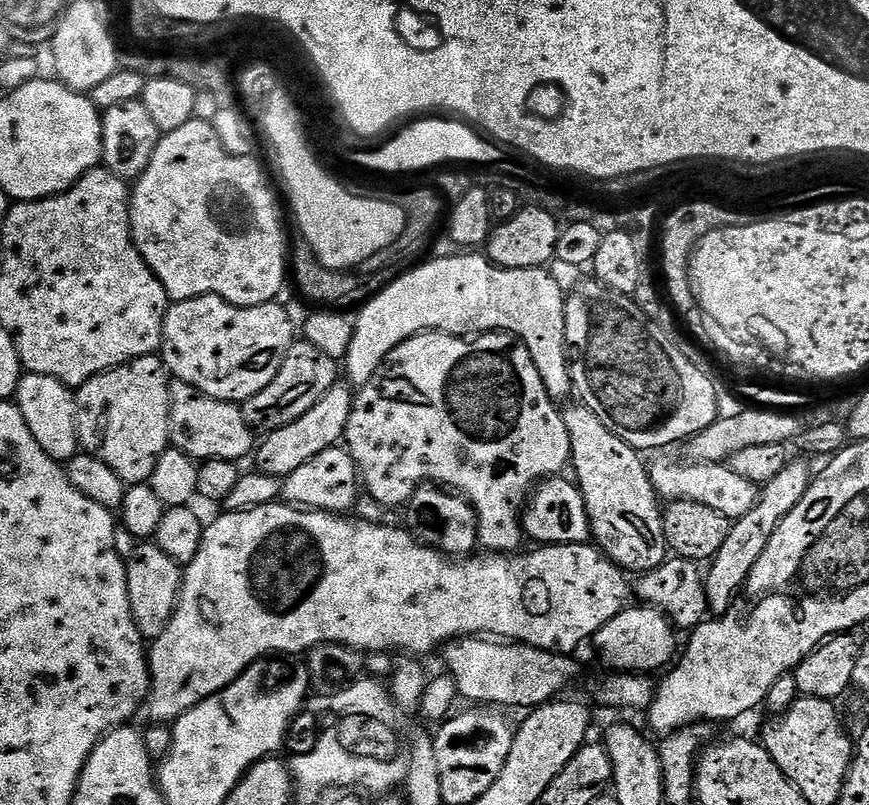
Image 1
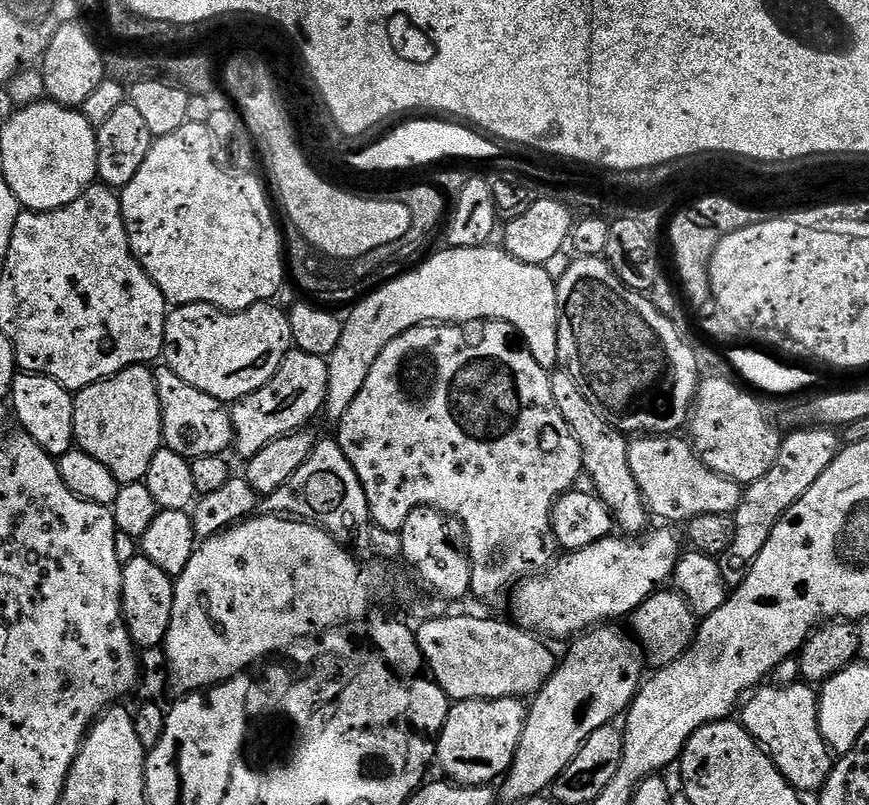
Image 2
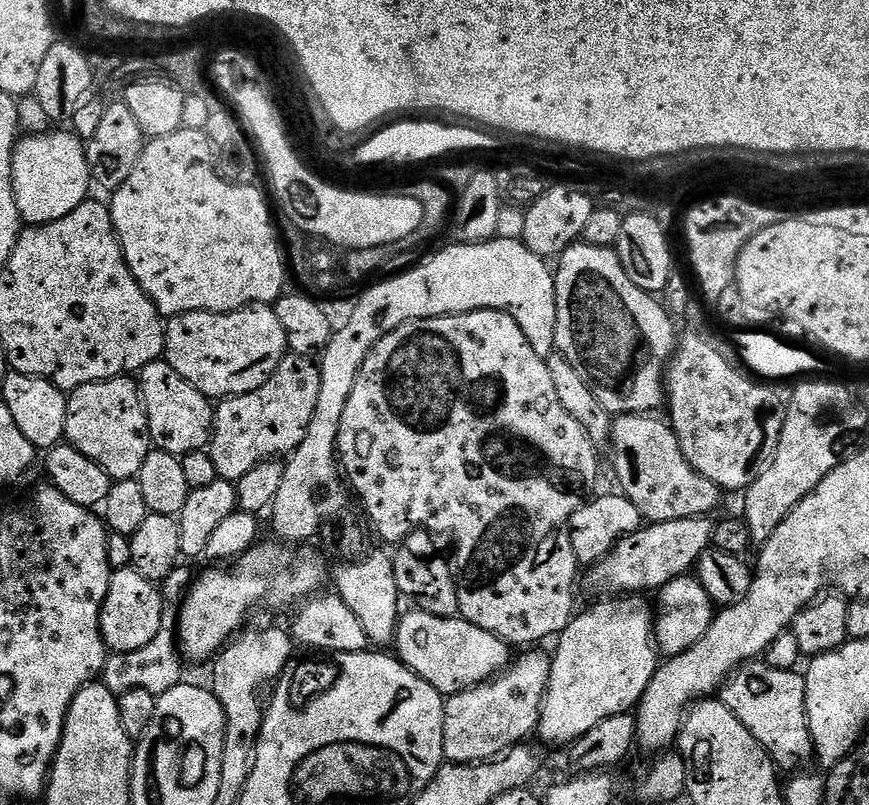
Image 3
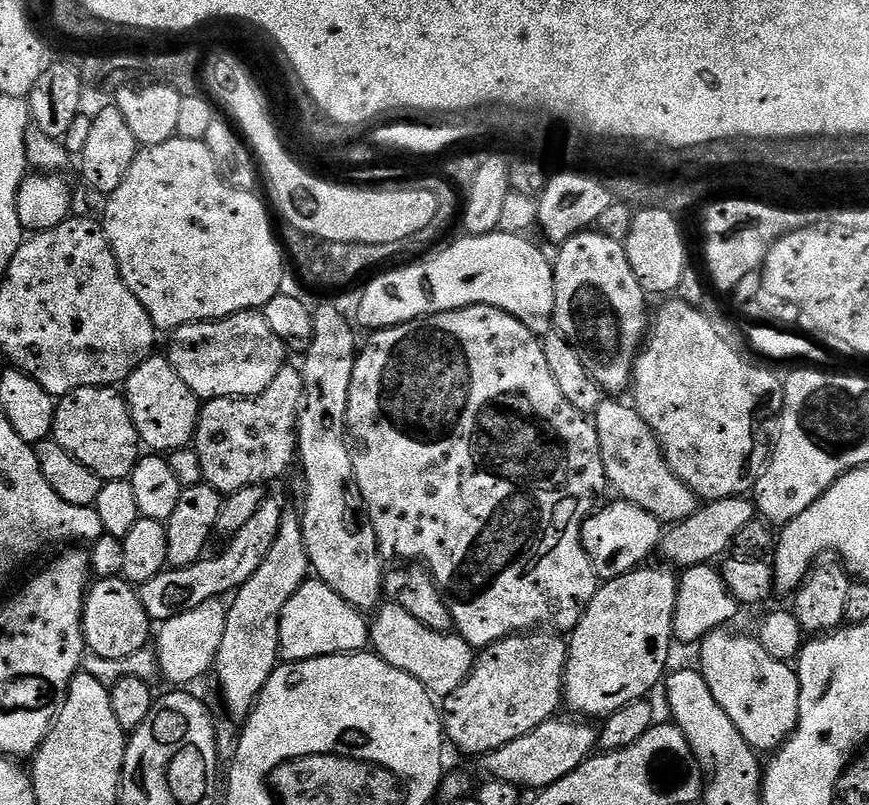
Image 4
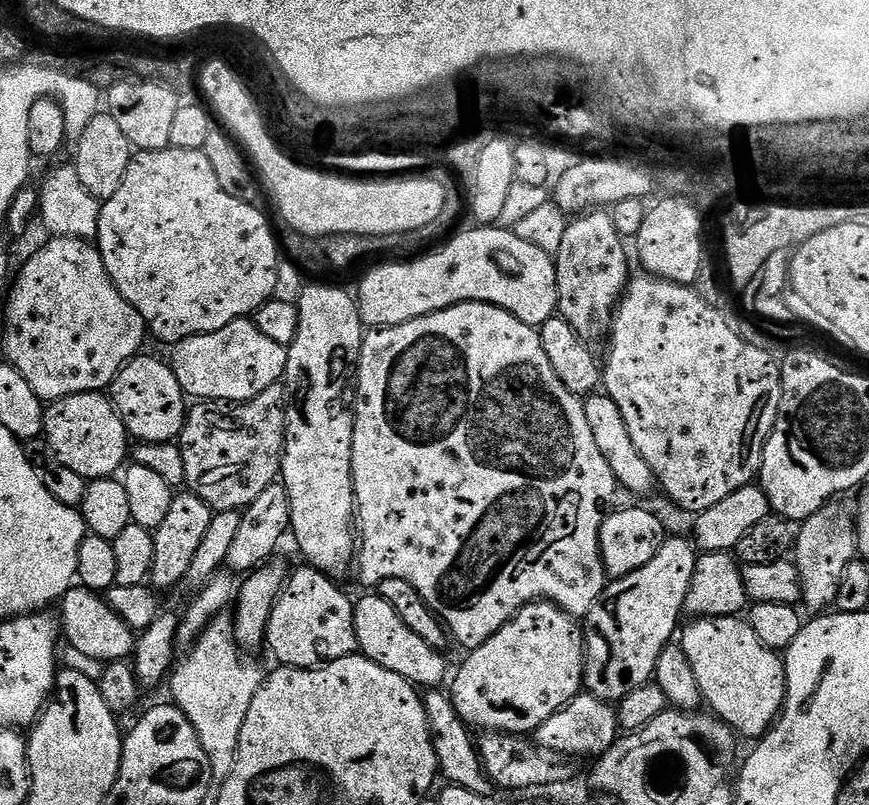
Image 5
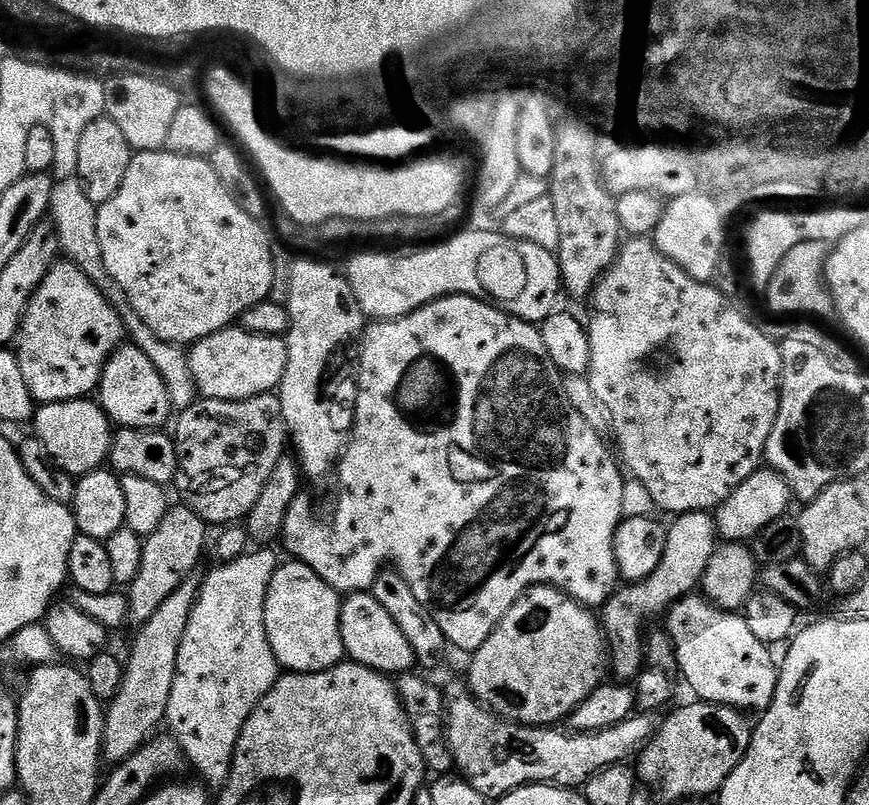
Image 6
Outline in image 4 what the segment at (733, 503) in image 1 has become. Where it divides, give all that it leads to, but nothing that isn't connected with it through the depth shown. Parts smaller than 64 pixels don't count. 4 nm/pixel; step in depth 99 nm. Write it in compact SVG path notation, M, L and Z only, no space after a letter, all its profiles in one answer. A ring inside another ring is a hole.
M606 398L594 413L594 423L608 482L619 499L642 506L642 510L654 514L664 526L679 524L696 513L698 498L694 490L670 470L654 430L650 430L631 403L623 404L620 398Z

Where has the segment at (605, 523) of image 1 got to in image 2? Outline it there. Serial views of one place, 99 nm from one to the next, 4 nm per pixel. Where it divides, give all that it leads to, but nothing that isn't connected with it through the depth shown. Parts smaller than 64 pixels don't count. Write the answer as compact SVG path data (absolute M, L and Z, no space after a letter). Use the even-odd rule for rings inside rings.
M556 370L551 373L552 385L550 390L554 394L554 402L558 405L558 414L566 418L578 446L582 450L582 462L586 476L592 479L591 487L595 495L599 496L611 511L619 531L624 534L640 534L649 527L650 513L644 504L642 490L638 490L638 482L634 482L634 474L630 470L630 456L628 454L629 437L619 432L582 394L578 382L570 378L570 374L563 370Z

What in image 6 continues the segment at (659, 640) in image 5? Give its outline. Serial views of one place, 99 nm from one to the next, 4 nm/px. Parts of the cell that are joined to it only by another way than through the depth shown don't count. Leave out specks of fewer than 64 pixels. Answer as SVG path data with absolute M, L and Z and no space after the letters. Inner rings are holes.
M685 512L677 515L673 524L667 525L666 550L662 550L662 562L658 570L645 580L637 580L621 587L602 609L602 627L606 652L610 657L610 672L617 681L632 682L646 664L644 646L646 627L644 620L651 616L663 617L672 605L691 596L703 585L706 566L714 558L718 547L716 521L707 512Z

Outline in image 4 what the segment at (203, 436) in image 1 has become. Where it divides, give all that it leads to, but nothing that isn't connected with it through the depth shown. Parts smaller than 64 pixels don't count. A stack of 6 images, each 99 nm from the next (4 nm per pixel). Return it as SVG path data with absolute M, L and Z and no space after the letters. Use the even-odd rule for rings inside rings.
M153 354L128 375L122 385L134 426L145 449L167 454L187 448L195 441L202 401L178 378L178 370L163 355Z

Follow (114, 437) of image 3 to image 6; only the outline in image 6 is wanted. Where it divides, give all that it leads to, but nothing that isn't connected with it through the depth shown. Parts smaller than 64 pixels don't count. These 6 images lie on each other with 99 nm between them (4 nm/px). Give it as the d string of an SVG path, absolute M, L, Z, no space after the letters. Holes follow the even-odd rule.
M95 399L40 404L34 417L35 424L35 439L46 446L50 458L54 458L54 462L58 462L58 466L62 466L66 474L79 478L91 472L99 472L109 463L114 425Z

